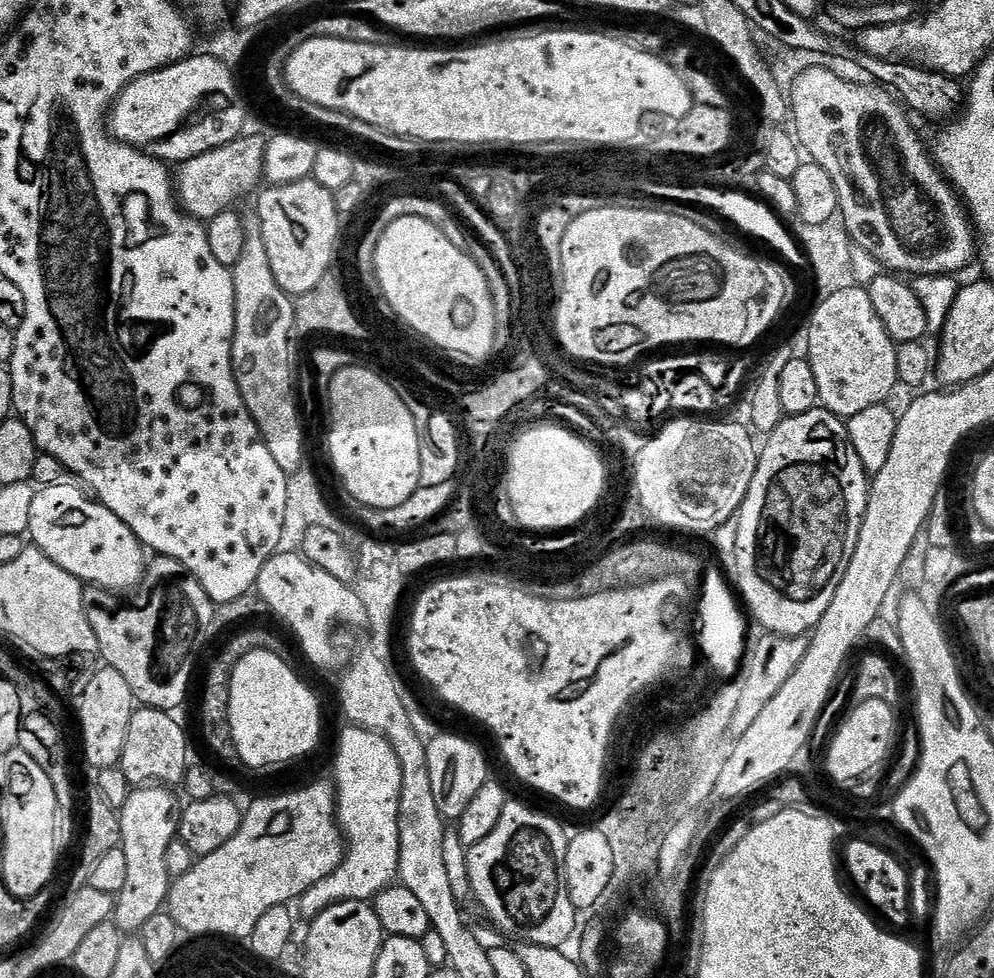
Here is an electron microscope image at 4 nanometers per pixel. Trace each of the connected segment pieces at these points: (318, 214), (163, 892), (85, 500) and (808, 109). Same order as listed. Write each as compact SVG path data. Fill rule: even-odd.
M309 178L265 187L255 200L254 215L260 221L262 242L266 244L274 279L289 296L299 298L306 295L329 275L331 268L328 267L336 256L342 216L335 209L333 191Z
M140 786L129 791L126 802L119 809L120 847L126 855L126 881L117 893L113 907L113 921L116 928L125 935L139 933L150 917L160 912L167 903L172 877L166 870L166 846L176 839L180 827L181 801L178 802L173 789L166 786Z
M75 483L70 486L50 486L49 488L40 488L34 498L34 506L30 506L30 526L28 527L27 535L32 536L31 543L35 547L42 549L48 557L54 562L58 562L58 566L62 566L62 570L66 570L71 576L77 576L85 585L97 584L100 588L109 588L112 592L128 592L140 579L145 579L146 576L146 549L141 544L140 539L128 529L126 522L122 522L120 518L114 515L106 505L97 502L91 495L86 494L83 487L77 486Z
M813 64L809 65L805 71L796 77L788 92L790 120L792 124L794 122L792 130L796 141L801 147L801 151L813 163L818 164L826 174L829 174L830 179L832 179L836 193L838 193L839 219L842 220L844 229L847 231L855 247L866 250L871 257L874 257L874 259L881 264L883 269L896 274L907 274L910 276L957 275L956 272L964 269L971 260L974 260L978 252L976 232L963 206L963 201L956 195L954 187L945 180L943 173L935 165L935 161L926 149L926 144L924 148L923 142L920 140L909 120L909 118L911 119L909 113L901 106L897 97L890 90L881 85L872 82L865 83L866 84L858 84L850 80L842 80L836 73L828 68L813 66ZM891 142L893 142L895 150L890 158L891 162L880 160L878 158L878 147L882 144L888 146ZM860 188L874 188L874 192L870 193L869 196L864 196L864 192Z

